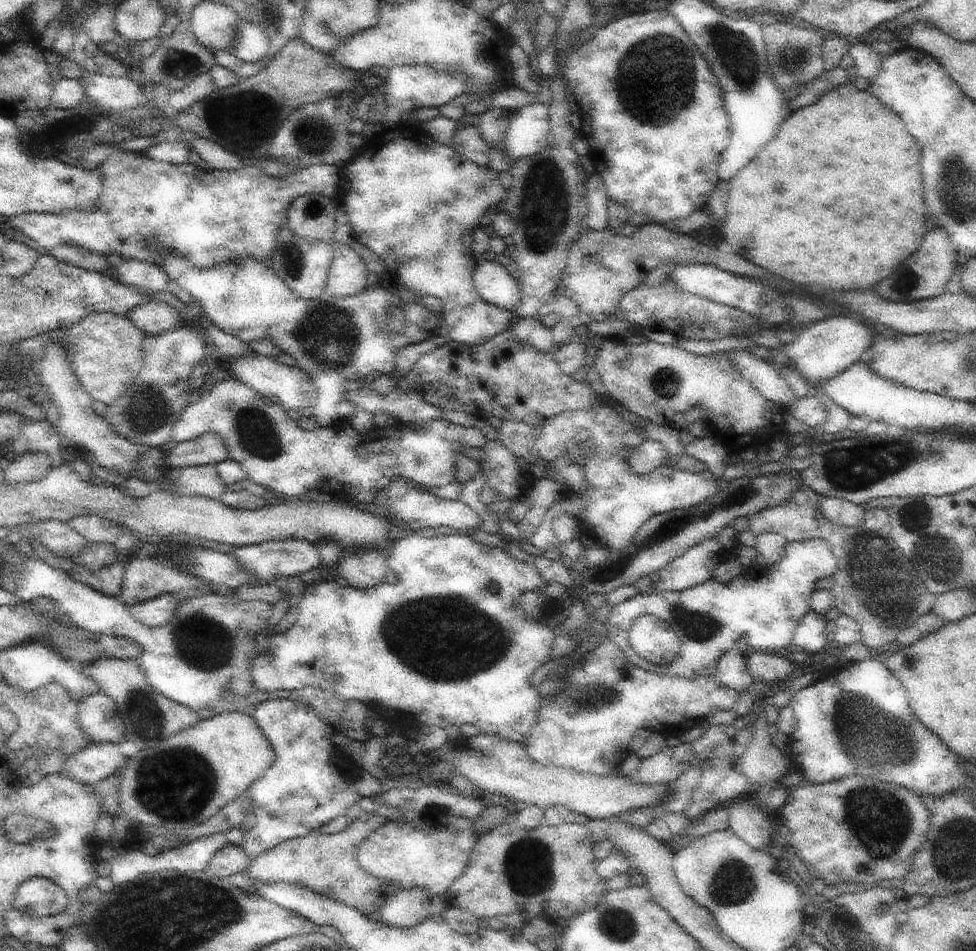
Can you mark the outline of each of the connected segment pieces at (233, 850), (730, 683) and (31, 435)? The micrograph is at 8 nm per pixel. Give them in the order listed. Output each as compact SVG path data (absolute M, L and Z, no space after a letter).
M228 844L222 848L207 865L206 871L215 876L228 877L245 873L252 860L246 855L243 846Z
M734 648L722 654L718 665L716 678L723 686L742 692L751 690L754 678L748 670L746 654Z
M28 419L18 437L13 441L14 452L18 457L27 453L42 452L50 456L53 468L59 468L63 461L62 436L58 427L46 419L35 421Z

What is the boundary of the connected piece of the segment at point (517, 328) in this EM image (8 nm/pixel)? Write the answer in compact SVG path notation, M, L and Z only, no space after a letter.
M540 317L517 318L510 331L520 341L534 346L542 352L554 353L559 347L554 343L551 330L540 320Z

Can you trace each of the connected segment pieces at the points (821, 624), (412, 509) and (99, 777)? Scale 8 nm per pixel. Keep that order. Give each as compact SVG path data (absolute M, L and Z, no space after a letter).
M811 609L794 630L793 647L806 653L820 652L828 644L827 625L824 616Z
M405 477L394 479L384 491L386 497L381 505L386 507L398 522L401 522L408 530L415 532L424 528L437 528L448 526L458 531L481 529L482 520L470 506L460 500L444 500L436 494L430 494L428 490L422 490Z
M91 740L83 750L65 760L61 774L96 788L106 777L122 772L128 760L115 743L94 743Z

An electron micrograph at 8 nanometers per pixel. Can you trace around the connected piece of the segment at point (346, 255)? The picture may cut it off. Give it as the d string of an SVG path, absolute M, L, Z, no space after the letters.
M336 241L333 260L327 279L326 293L334 297L356 297L367 289L368 270L360 256L351 248Z

